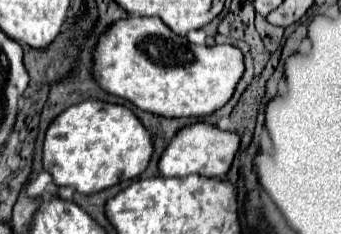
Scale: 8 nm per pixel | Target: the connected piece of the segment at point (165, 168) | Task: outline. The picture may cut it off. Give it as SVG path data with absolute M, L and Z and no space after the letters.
M195 122L189 126L183 126L173 140L165 146L161 158L159 158L159 172L161 176L187 176L187 174L199 174L199 176L223 176L229 172L235 152L239 148L239 136L235 132L219 130L217 126L211 126L207 122Z

